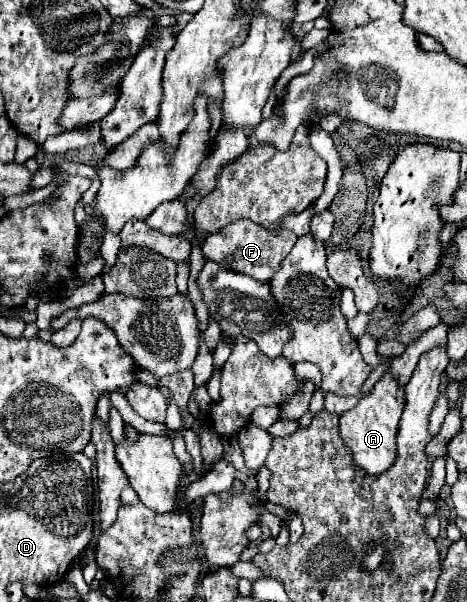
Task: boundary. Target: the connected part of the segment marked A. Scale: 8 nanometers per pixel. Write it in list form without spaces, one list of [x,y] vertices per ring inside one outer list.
[[[387,374],[375,384],[373,392],[359,402],[357,408],[341,414],[339,432],[343,436],[343,442],[347,444],[347,448],[351,448],[355,464],[363,468],[367,474],[379,476],[393,466],[397,458],[395,440],[403,408],[405,408],[405,386],[401,386],[393,374]]]

